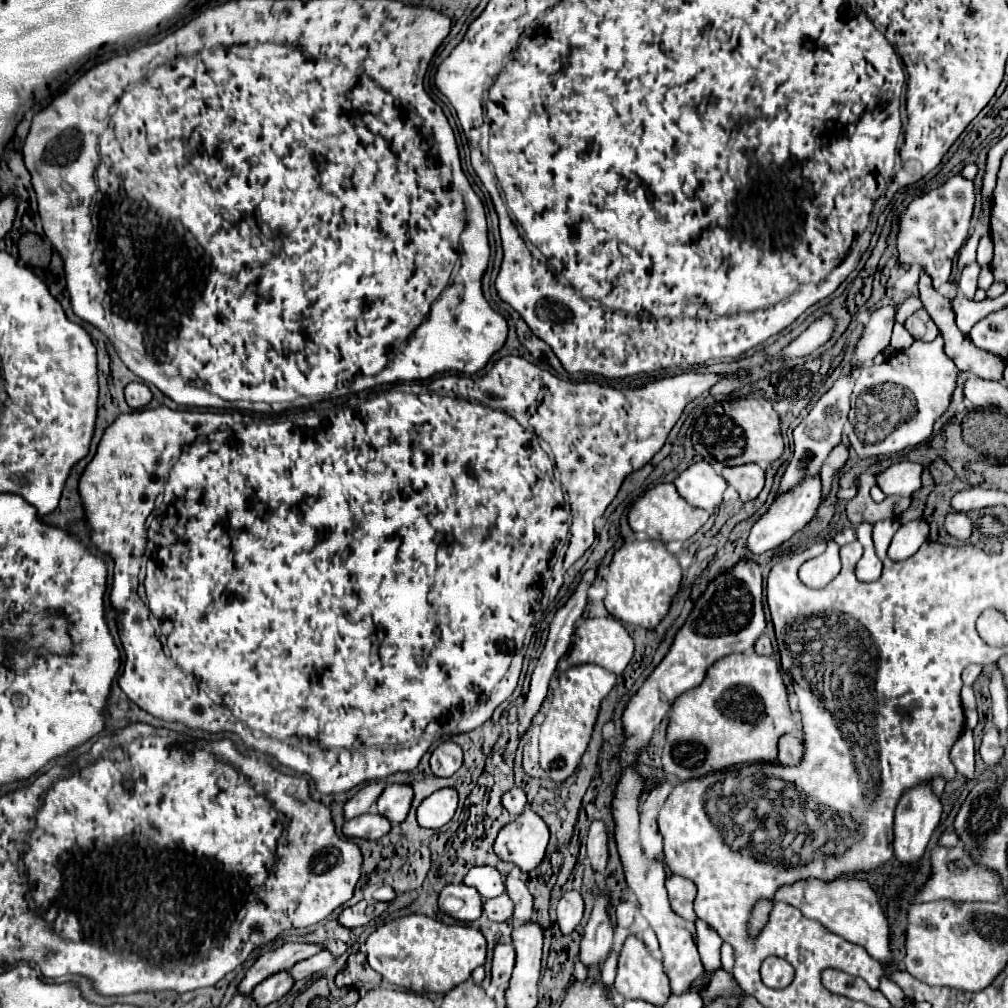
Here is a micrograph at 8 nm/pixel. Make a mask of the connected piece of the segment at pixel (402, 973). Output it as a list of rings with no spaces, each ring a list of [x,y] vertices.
[[[410,914],[382,924],[366,940],[368,964],[390,984],[412,990],[410,994],[444,994],[452,990],[460,982],[468,980],[476,966],[486,962],[486,952],[486,938],[476,926],[450,926],[424,914]]]

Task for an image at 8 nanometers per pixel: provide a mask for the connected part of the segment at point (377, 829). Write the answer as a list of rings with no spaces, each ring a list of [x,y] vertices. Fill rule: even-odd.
[[[368,812],[354,820],[348,820],[342,830],[348,838],[378,840],[378,838],[386,836],[390,832],[390,828],[392,828],[392,822],[388,818],[382,818],[382,814],[378,814],[378,812]]]

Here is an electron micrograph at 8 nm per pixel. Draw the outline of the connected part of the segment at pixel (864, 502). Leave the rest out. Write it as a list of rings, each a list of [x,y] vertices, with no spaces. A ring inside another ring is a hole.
[[[864,472],[856,478],[856,488],[858,488],[858,494],[846,504],[846,514],[848,514],[848,520],[858,526],[860,522],[878,522],[878,520],[886,520],[886,518],[896,518],[900,516],[908,506],[910,506],[910,498],[902,498],[902,504],[900,506],[894,506],[892,498],[886,498],[884,502],[876,504],[872,498],[870,498],[870,488],[876,486],[876,476],[872,476],[870,472]]]

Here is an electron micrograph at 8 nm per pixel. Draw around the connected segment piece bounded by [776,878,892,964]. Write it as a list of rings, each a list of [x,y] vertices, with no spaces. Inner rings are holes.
[[[816,878],[798,880],[790,886],[780,886],[780,890],[776,892],[776,900],[796,906],[806,918],[818,920],[830,932],[842,936],[844,940],[864,946],[872,958],[884,964],[892,962],[890,946],[888,946],[890,928],[880,908],[878,896],[868,880],[862,880],[862,878],[836,878],[834,882],[816,880]]]

